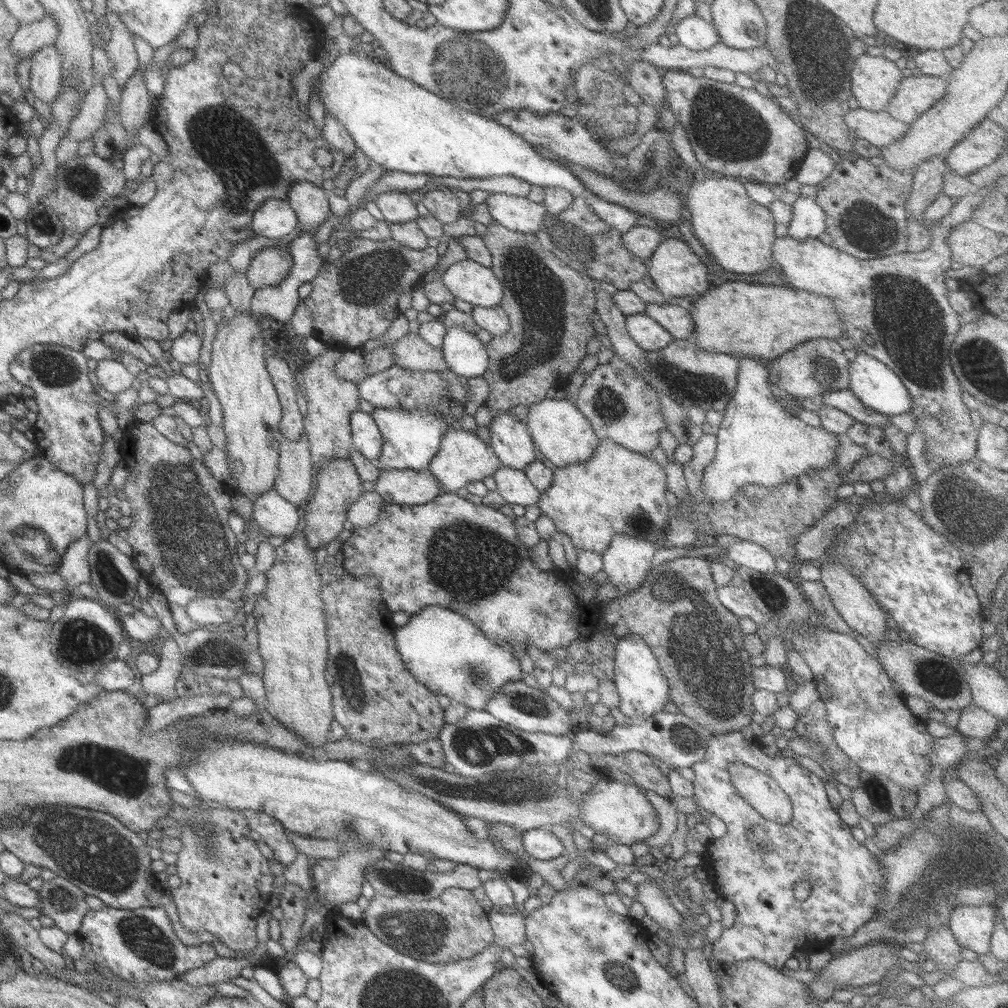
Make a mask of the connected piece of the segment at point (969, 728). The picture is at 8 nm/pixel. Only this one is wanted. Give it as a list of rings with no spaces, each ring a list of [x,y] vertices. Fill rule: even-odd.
[[[973,703],[962,711],[956,732],[964,738],[975,738],[986,742],[1001,726],[998,719],[978,708]]]

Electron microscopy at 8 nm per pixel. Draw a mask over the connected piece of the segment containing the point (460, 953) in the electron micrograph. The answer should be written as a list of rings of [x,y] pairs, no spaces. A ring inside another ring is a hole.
[[[449,888],[436,898],[420,901],[409,900],[402,895],[392,899],[390,896],[378,894],[369,900],[365,917],[366,927],[369,924],[370,932],[381,941],[395,948],[400,954],[414,957],[418,961],[430,962],[432,965],[470,959],[493,943],[489,913],[476,901],[472,891],[461,888]]]

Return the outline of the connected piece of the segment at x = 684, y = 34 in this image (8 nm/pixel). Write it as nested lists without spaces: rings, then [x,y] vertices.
[[[698,15],[674,21],[674,42],[693,51],[704,51],[719,42],[719,34],[712,24]]]

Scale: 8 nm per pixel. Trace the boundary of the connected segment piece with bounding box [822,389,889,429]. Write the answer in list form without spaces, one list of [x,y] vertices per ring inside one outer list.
[[[834,390],[823,394],[823,403],[832,408],[841,410],[851,416],[854,421],[861,422],[868,426],[876,426],[883,429],[889,424],[888,417],[873,411],[865,404],[862,404],[853,394],[852,391]]]

